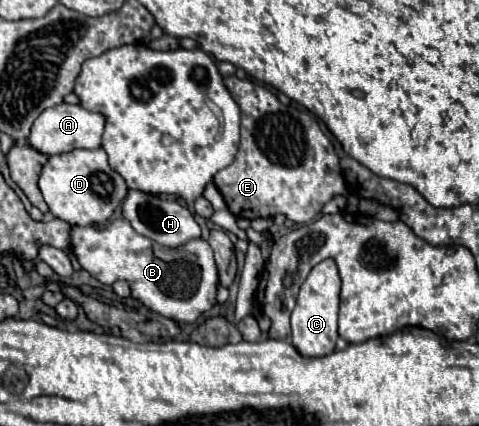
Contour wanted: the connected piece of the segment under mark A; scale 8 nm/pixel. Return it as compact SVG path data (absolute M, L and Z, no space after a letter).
M61 103L61 105L55 105L51 109L45 109L35 119L35 123L31 127L29 143L31 143L31 147L35 147L37 151L41 151L45 155L57 155L57 153L65 153L65 151L71 151L77 147L97 149L97 147L101 147L103 127L105 127L105 117L101 113L87 111L81 105Z

